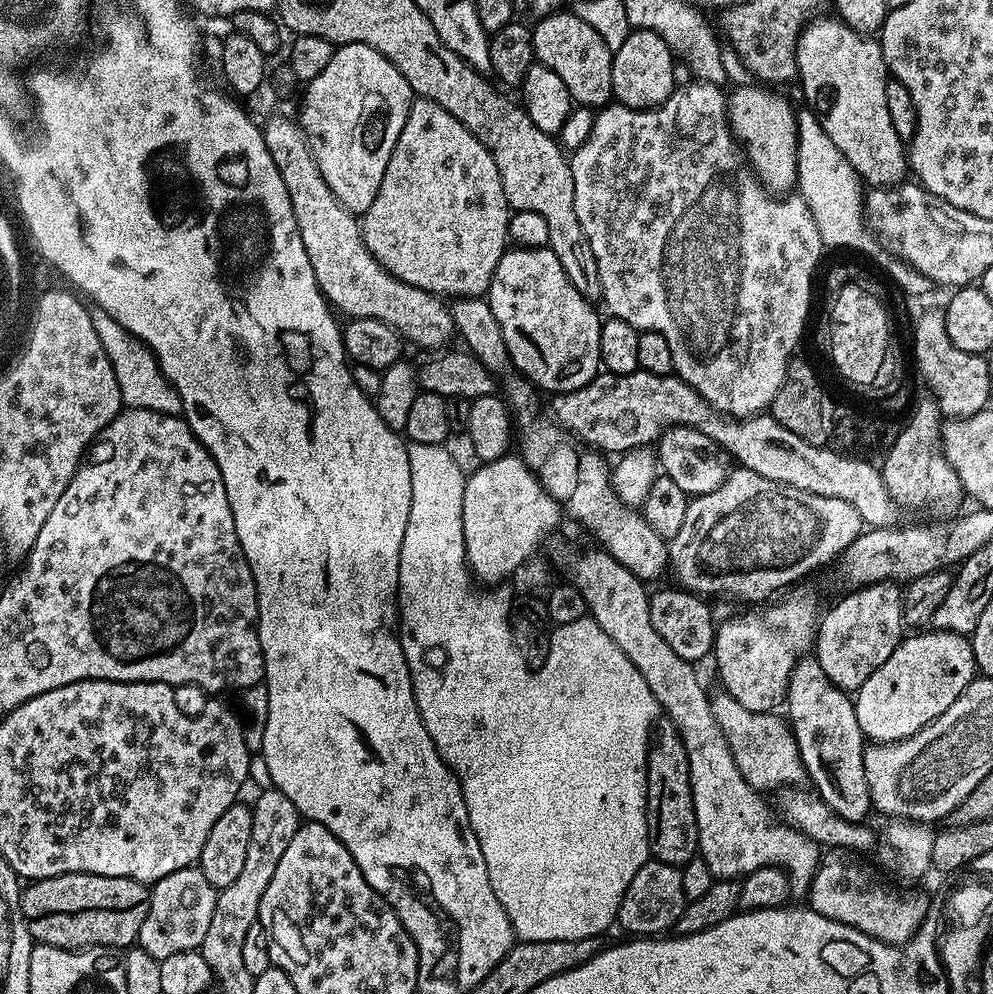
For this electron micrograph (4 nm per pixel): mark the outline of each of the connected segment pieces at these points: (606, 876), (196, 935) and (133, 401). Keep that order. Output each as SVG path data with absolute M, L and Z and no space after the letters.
M408 444L412 493L410 518L406 522L406 534L402 534L402 550L398 562L398 635L410 670L416 705L438 754L460 783L470 826L478 838L482 858L486 858L486 874L490 874L490 886L494 886L494 895L498 897L498 902L502 902L510 918L515 939L533 944L603 937L604 931L611 924L617 923L616 915L622 906L622 894L626 894L626 886L630 886L634 874L638 874L638 870L642 870L642 866L650 859L646 762L648 739L652 737L653 727L658 720L658 705L650 686L646 686L646 678L634 670L634 662L630 662L630 658L626 658L626 654L614 646L614 638L610 638L610 634L606 634L606 630L602 630L602 626L598 626L598 622L591 618L559 625L551 633L550 654L544 665L535 670L528 667L512 637L510 621L514 592L508 586L492 586L481 590L468 571L466 542L462 534L462 494L466 472L460 469L459 462L446 449L444 444Z
M199 866L174 870L174 874L156 881L148 894L148 909L138 947L159 961L170 958L170 954L197 951L206 938L206 930L210 930L217 895L218 889L206 882L206 874L202 874Z
M93 307L91 314L94 330L98 330L98 342L102 342L102 350L106 350L106 358L110 358L114 366L114 378L118 378L123 407L180 416L184 410L184 403L182 398L178 398L178 390L174 390L174 386L162 374L156 355L138 337L131 336L121 324L114 322L114 318L110 318L110 314L106 314L101 308Z

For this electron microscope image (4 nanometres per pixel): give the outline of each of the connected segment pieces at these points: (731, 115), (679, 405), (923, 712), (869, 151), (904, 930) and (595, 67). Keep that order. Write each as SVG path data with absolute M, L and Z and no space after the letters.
M749 82L731 90L733 92L728 96L728 124L732 128L732 135L742 145L742 151L752 165L753 172L760 177L765 188L773 193L784 194L795 189L798 162L797 109L792 108L786 97L776 93L779 91L768 86L757 86Z
M637 370L619 376L613 372L601 371L586 386L582 386L578 390L553 395L551 400L553 412L551 412L551 415L561 428L565 428L567 432L572 433L577 440L585 445L596 450L603 450L605 453L623 454L631 452L634 448L651 445L651 440L652 443L659 441L660 435L668 428L677 428L679 424L691 428L694 424L694 420L692 420L694 393L691 386L675 374L659 376L658 374Z
M935 630L905 635L894 654L890 654L890 658L856 689L854 703L858 726L869 741L878 744L893 744L895 740L910 738L942 715L950 702L966 690L977 672L968 636Z
M817 18L805 28L800 36L800 41L796 47L796 64L798 71L798 84L804 87L804 96L807 107L816 113L816 117L822 122L822 130L826 130L826 135L834 142L834 146L838 146L838 150L842 150L842 154L846 154L846 162L850 162L850 166L854 166L854 170L861 178L865 185L875 186L877 188L886 188L891 185L901 183L909 175L910 165L908 163L908 153L906 151L905 141L900 139L898 130L894 130L894 122L890 122L890 109L886 107L886 86L890 79L888 63L884 60L882 54L882 46L879 39L873 38L871 35L856 32L849 24L844 23L839 18L833 20L824 20L825 18Z
M846 848L827 849L806 897L809 907L832 921L858 929L868 937L887 944L904 944L927 921L930 902L918 890L898 890L882 882L879 874L863 860L863 857Z
M557 10L541 15L537 24L531 25L532 45L539 63L544 64L558 78L566 90L570 90L577 105L599 110L611 103L612 94L612 51L602 42L598 30L590 22L582 22L572 10Z

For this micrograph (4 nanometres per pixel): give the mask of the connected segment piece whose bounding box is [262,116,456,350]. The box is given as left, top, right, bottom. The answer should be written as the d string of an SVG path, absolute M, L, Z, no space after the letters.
M272 116L268 121L263 121L262 131L264 134L264 141L266 142L266 150L270 150L270 158L274 158L274 166L278 166L278 174L282 174L282 182L286 182L286 190L290 194L290 206L294 210L294 222L298 222L298 234L302 234L302 246L306 246L306 258L310 258L310 266L314 266L314 278L318 282L318 286L322 290L325 300L337 313L345 312L345 317L355 318L361 320L362 318L374 318L378 322L386 322L386 326L390 326L395 332L400 333L405 341L408 340L412 344L417 344L420 348L436 348L432 350L440 350L454 340L454 333L456 326L452 321L451 307L441 297L435 296L433 292L422 290L418 286L410 286L406 282L402 282L398 278L394 278L394 274L390 274L378 262L378 258L374 258L374 254L370 254L370 250L366 246L364 236L360 232L360 220L357 219L353 213L342 206L342 202L338 202L338 198L334 194L334 190L330 190L330 186L326 186L326 178L322 178L322 170L318 170L318 162L314 158L314 154L308 145L308 139L299 123L295 119L292 120L288 116Z

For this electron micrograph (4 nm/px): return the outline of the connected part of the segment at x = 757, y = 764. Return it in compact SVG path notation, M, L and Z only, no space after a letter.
M717 690L711 693L712 713L726 734L726 742L732 751L734 762L746 782L761 794L768 794L771 788L787 789L789 786L800 786L805 783L806 773L804 763L792 729L776 714L766 712L751 712L746 706L740 705L728 692Z

